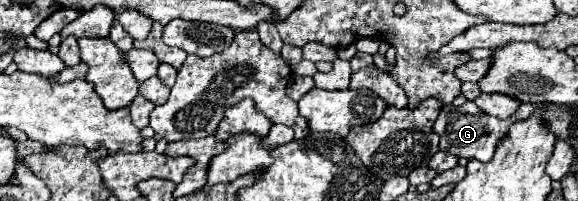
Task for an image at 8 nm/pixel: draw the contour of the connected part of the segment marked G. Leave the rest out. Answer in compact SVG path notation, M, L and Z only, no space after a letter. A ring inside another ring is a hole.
M469 100L463 106L457 106L457 108L453 104L443 104L443 108L439 110L439 118L433 124L433 132L441 138L439 150L451 152L451 154L463 156L463 158L477 158L481 162L489 162L493 158L493 152L495 152L495 146L497 146L499 138L503 134L507 134L513 120L527 118L535 110L537 110L537 104L521 104L509 120L497 120L497 118L487 116L485 112L481 112L475 106L475 102L469 102Z

